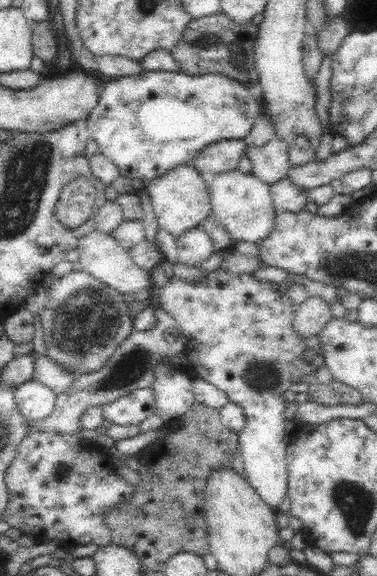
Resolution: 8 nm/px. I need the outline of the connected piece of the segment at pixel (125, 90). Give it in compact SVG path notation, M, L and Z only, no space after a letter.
M144 71L139 75L117 77L111 80L107 79L96 106L91 110L91 113L86 118L85 122L87 129L90 132L90 139L95 141L99 146L98 152L103 153L106 158L109 158L109 160L117 166L120 175L131 179L141 179L146 183L159 176L163 176L163 174L166 174L169 170L172 170L177 166L193 163L194 159L197 158L199 151L211 144L223 140L244 140L245 136L252 130L254 121L262 114L263 111L260 109L260 106L257 105L256 99L251 95L251 91L249 91L243 83L240 83L233 78L211 73L191 76L185 74L183 71L172 73L165 71Z

